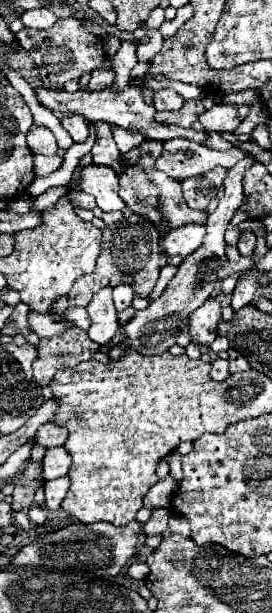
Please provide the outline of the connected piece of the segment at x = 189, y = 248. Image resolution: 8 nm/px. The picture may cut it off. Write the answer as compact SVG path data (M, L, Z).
M183 225L171 229L163 237L163 247L167 249L167 255L187 257L203 243L203 237L205 237L205 225Z

